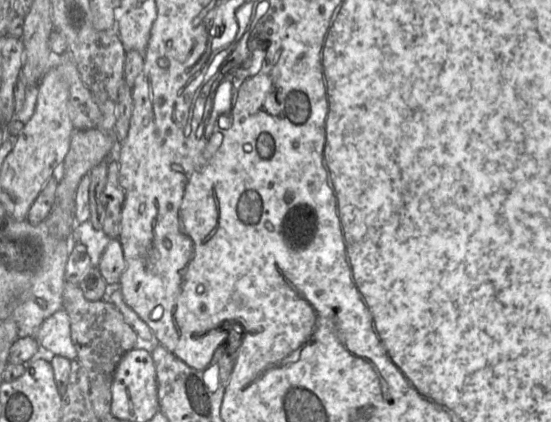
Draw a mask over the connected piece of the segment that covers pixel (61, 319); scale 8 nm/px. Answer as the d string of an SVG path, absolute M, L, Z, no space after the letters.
M64 309L44 320L35 338L43 351L42 354L62 356L70 361L77 359L77 351L71 339L70 319Z

